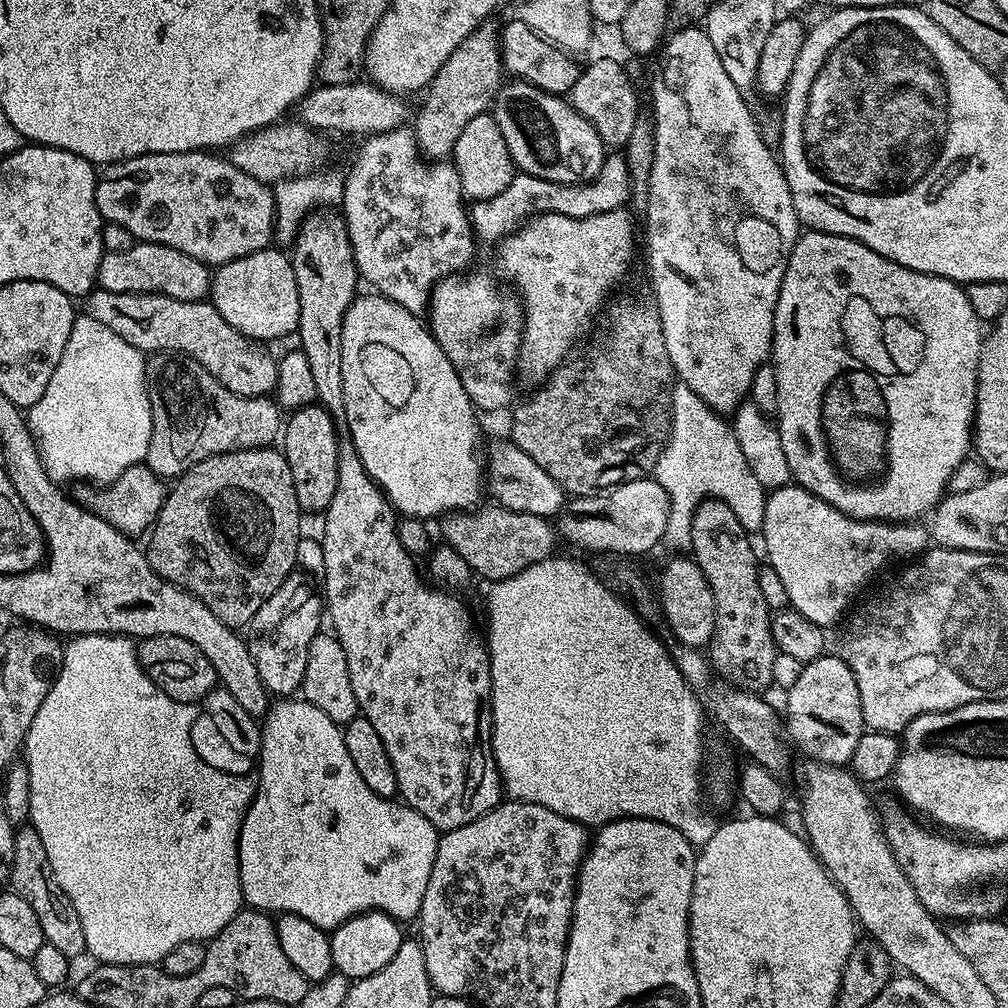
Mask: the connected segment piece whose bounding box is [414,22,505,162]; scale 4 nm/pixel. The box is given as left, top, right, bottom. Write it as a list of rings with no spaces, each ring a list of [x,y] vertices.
[[[492,22],[482,23],[453,50],[423,93],[420,109],[417,112],[415,109],[414,135],[421,153],[436,162],[451,157],[454,142],[458,142],[464,127],[491,109],[502,87],[500,76],[504,75],[504,63],[500,60],[500,28]]]

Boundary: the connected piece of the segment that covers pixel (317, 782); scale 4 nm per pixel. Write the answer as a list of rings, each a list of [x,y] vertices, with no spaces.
[[[280,698],[269,707],[268,715],[263,717],[260,733],[260,780],[256,784],[256,796],[246,810],[240,841],[238,842],[238,866],[240,867],[240,889],[244,895],[244,904],[249,909],[269,914],[298,914],[298,918],[306,918],[306,922],[314,922],[314,926],[325,930],[337,928],[352,916],[361,912],[384,912],[398,922],[415,921],[420,914],[422,898],[426,898],[426,882],[430,882],[430,870],[434,870],[434,854],[438,850],[441,833],[432,825],[430,818],[422,818],[418,810],[396,798],[379,796],[362,782],[362,774],[358,774],[350,753],[346,751],[346,742],[341,725],[336,724],[327,714],[322,714],[318,706],[303,698]]]

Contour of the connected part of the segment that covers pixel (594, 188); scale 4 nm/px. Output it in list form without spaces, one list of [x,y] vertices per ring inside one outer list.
[[[620,154],[605,155],[602,170],[598,170],[595,178],[586,184],[559,184],[520,172],[513,176],[510,186],[506,186],[502,194],[494,194],[494,198],[478,200],[471,205],[472,231],[477,241],[499,242],[533,216],[566,214],[566,218],[590,218],[594,214],[606,214],[606,210],[625,207],[631,195],[626,162]]]

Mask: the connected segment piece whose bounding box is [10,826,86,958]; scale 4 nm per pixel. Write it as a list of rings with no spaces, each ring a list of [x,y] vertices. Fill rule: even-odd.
[[[24,826],[14,838],[14,866],[10,881],[11,891],[17,892],[26,903],[38,914],[38,923],[42,925],[45,944],[62,950],[69,958],[84,956],[86,952],[86,934],[82,934],[82,918],[78,918],[78,910],[74,910],[74,902],[56,884],[50,870],[50,858],[46,858],[46,846],[42,846],[42,838],[38,838],[36,829]]]

